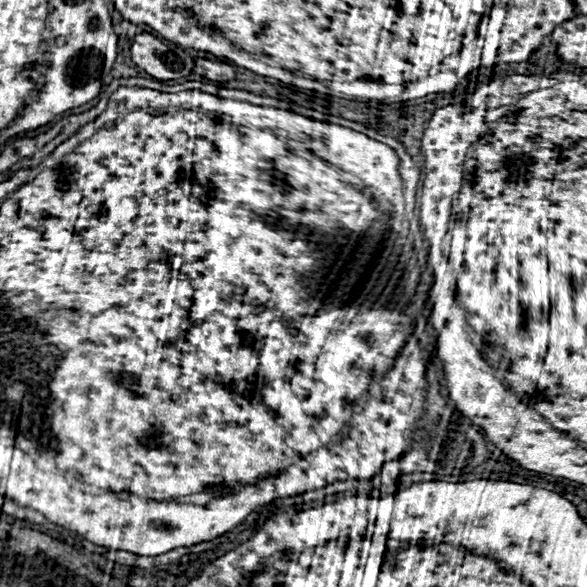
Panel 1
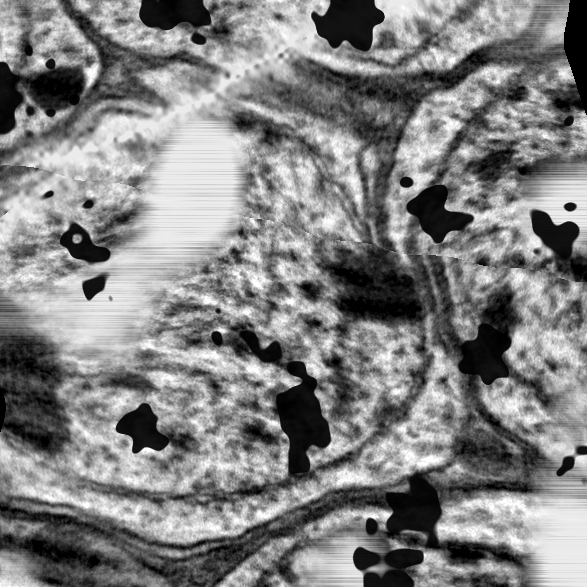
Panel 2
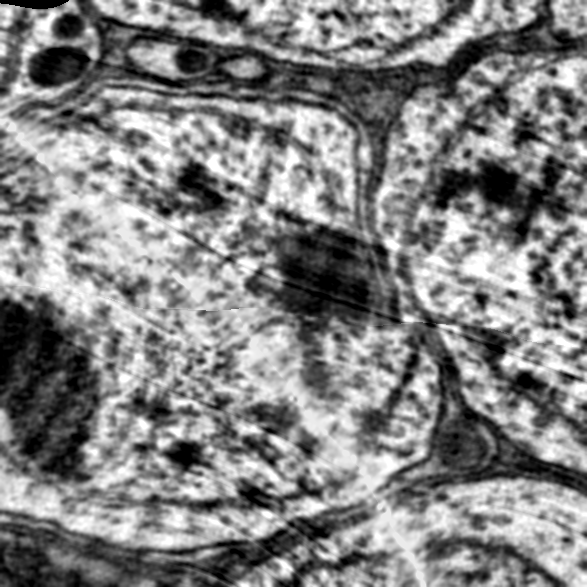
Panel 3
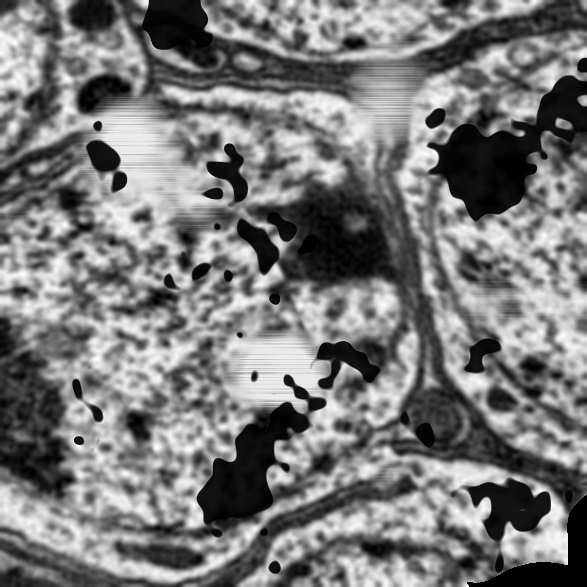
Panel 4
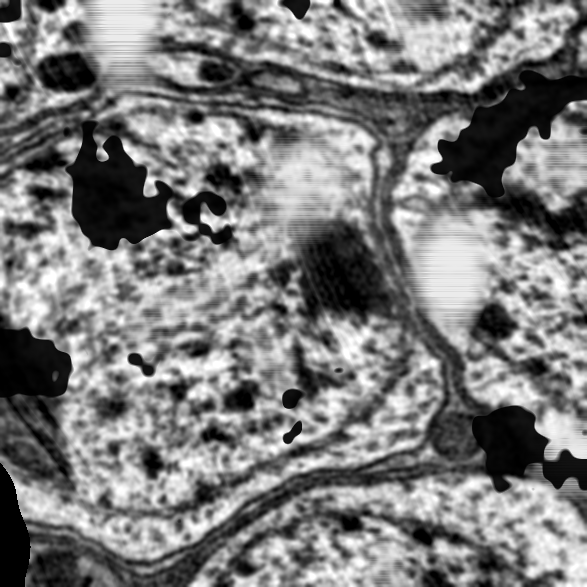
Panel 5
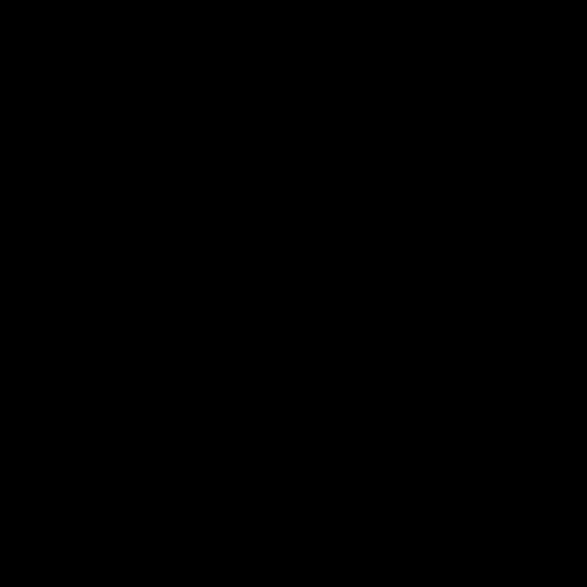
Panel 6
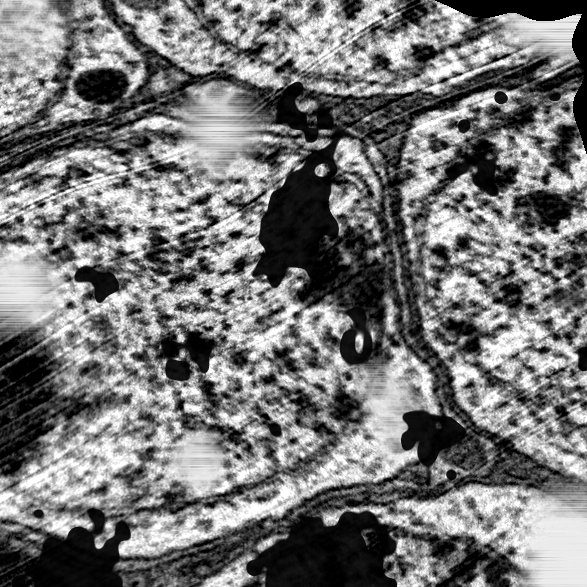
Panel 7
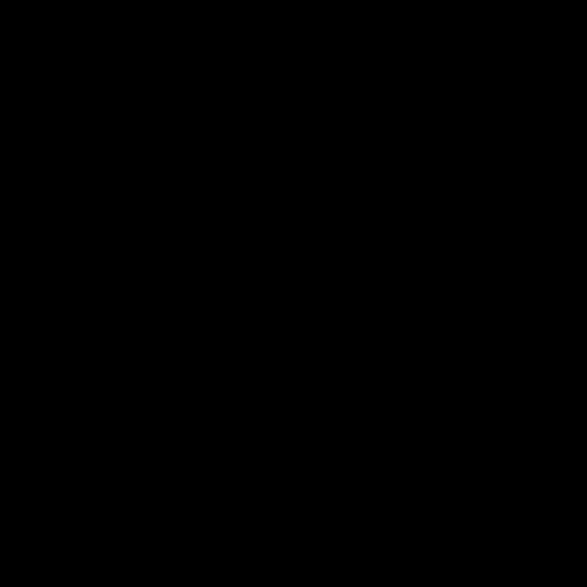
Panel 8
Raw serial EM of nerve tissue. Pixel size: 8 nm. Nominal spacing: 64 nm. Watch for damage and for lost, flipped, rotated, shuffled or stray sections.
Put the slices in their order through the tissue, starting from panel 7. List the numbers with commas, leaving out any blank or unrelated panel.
7, 2, 5, 3, 1, 4

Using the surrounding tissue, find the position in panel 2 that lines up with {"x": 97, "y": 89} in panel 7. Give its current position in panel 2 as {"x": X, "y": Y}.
{"x": 54, "y": 93}

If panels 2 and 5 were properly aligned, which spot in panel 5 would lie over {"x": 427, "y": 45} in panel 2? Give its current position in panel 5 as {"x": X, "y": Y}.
{"x": 447, "y": 71}

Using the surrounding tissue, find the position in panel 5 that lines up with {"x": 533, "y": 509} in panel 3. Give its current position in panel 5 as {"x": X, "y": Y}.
{"x": 515, "y": 511}

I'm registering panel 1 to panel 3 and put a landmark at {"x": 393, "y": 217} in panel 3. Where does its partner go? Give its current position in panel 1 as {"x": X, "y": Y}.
{"x": 438, "y": 210}

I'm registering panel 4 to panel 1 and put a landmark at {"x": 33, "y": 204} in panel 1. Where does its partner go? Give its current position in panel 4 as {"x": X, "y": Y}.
{"x": 35, "y": 227}

